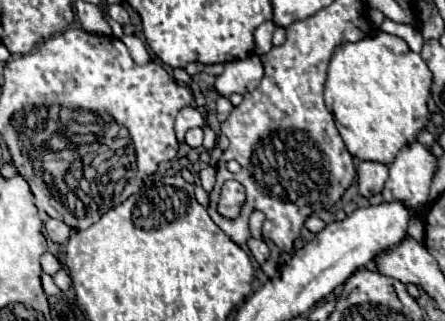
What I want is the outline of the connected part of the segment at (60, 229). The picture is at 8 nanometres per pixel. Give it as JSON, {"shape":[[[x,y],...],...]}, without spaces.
{"shape":[[[47,218],[45,220],[45,232],[47,236],[55,242],[55,244],[65,244],[69,234],[71,234],[71,228],[63,222],[63,220],[53,220],[53,218]]]}

